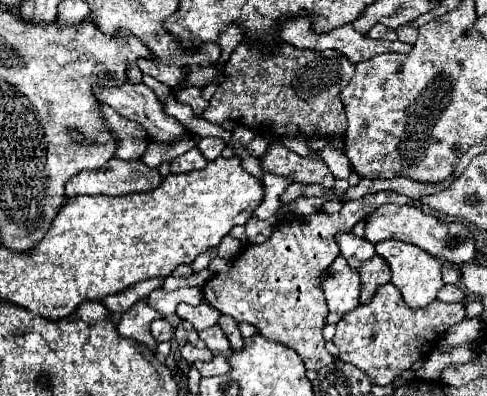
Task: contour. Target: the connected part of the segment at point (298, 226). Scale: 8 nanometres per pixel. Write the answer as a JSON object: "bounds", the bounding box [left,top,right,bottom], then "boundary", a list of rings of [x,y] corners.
{"bounds":[203,192,415,370],"boundary":[[[375,192],[365,194],[359,200],[345,202],[335,214],[315,212],[283,220],[263,244],[247,244],[233,260],[229,272],[213,274],[203,286],[203,298],[221,314],[233,316],[237,322],[249,322],[261,332],[261,336],[293,348],[307,370],[321,370],[333,362],[333,356],[325,350],[325,340],[321,336],[327,306],[319,286],[319,276],[339,254],[335,234],[351,232],[359,220],[365,220],[369,212],[387,202],[415,204],[411,198],[395,192]]]}

